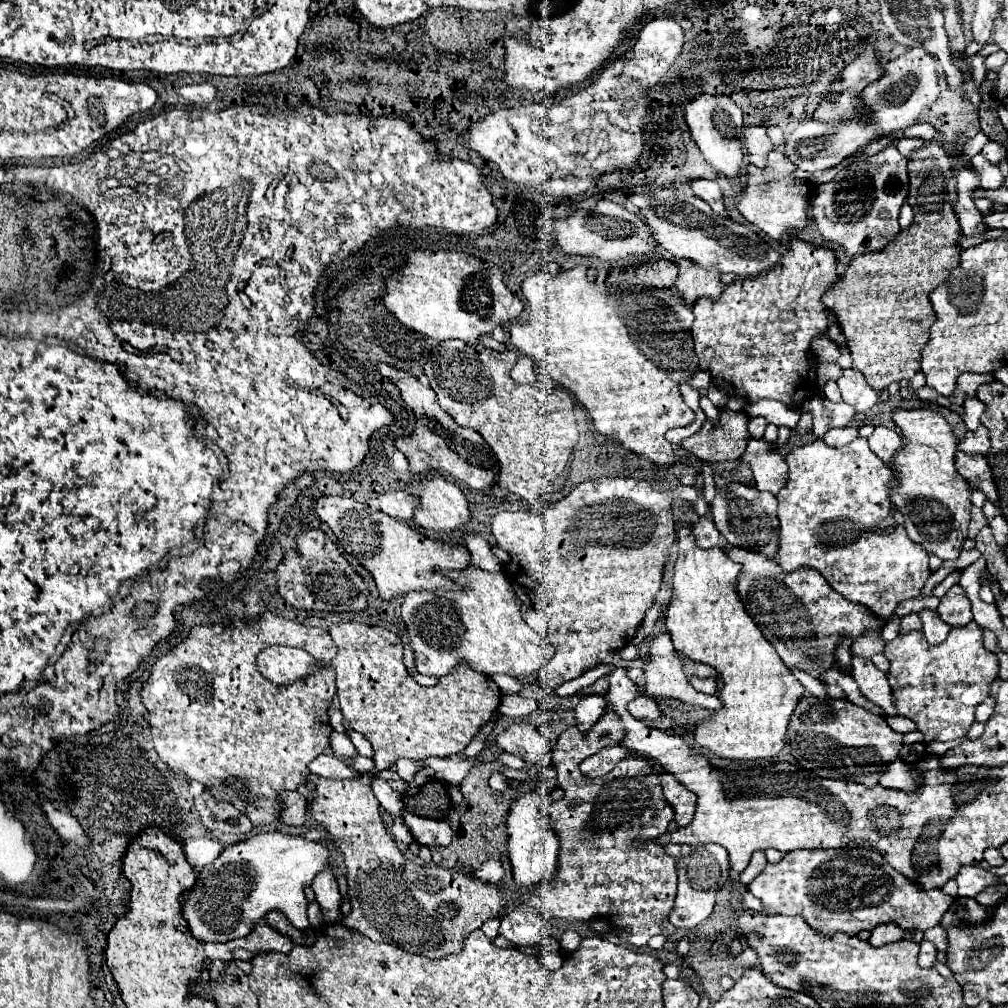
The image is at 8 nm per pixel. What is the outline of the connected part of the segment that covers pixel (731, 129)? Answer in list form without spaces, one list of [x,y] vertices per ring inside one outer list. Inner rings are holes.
[[[694,94],[684,106],[684,118],[688,130],[698,144],[700,152],[704,154],[706,162],[716,168],[718,172],[726,174],[730,180],[740,180],[740,166],[742,166],[742,110],[740,106],[730,100],[728,96],[716,94]]]

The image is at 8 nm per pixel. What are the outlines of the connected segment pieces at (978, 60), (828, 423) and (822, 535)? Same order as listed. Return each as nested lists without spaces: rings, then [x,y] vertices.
[[[973,56],[971,61],[972,66],[972,77],[974,79],[974,83],[976,86],[976,89],[979,91],[980,86],[982,82],[984,81],[984,78],[986,78],[987,69],[985,67],[985,58],[981,56]]]
[[[816,394],[812,398],[808,398],[808,402],[804,402],[802,408],[806,412],[810,412],[814,418],[812,432],[816,438],[824,438],[824,434],[830,428],[848,426],[848,422],[856,414],[856,410],[852,410],[852,406],[848,406],[846,402],[830,402],[828,398],[820,398]]]
[[[856,438],[842,448],[830,448],[822,440],[814,440],[806,446],[792,448],[786,454],[786,462],[790,480],[776,496],[780,520],[778,564],[786,572],[796,570],[798,566],[812,566],[846,600],[864,604],[884,622],[892,620],[892,614],[902,600],[920,596],[924,582],[930,576],[930,568],[928,552],[908,538],[902,514],[888,500],[886,482],[892,478],[890,468],[868,448],[866,438]]]

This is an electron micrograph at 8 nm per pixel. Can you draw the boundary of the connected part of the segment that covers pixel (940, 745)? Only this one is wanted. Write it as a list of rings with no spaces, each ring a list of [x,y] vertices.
[[[963,737],[961,739],[957,739],[954,741],[948,742],[940,742],[934,741],[927,744],[928,752],[933,753],[939,756],[944,755],[949,749],[955,747],[956,745],[960,744],[963,740],[967,739],[967,737]]]

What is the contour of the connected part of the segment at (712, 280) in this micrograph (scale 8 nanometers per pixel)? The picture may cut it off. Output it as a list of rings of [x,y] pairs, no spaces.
[[[680,260],[680,262],[682,262],[680,274],[672,284],[672,290],[678,292],[688,304],[694,304],[696,298],[700,296],[708,296],[716,300],[718,294],[722,294],[720,274],[716,274],[716,270],[704,270],[688,260]]]

